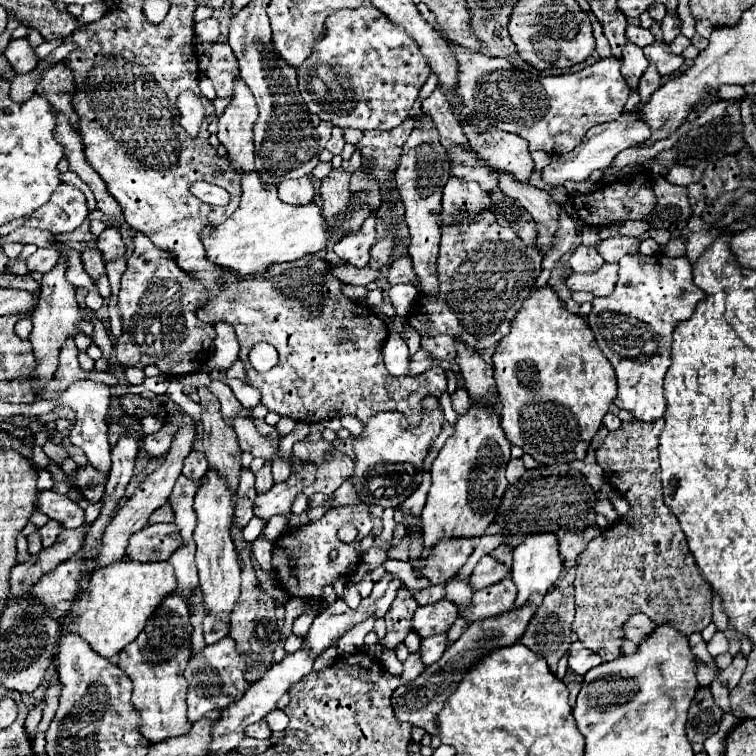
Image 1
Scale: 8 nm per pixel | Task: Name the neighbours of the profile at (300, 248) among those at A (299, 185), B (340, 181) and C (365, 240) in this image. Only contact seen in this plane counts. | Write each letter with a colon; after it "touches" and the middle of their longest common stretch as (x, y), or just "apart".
A: touches (288, 202)
B: touches (345, 207)
C: touches (353, 233)

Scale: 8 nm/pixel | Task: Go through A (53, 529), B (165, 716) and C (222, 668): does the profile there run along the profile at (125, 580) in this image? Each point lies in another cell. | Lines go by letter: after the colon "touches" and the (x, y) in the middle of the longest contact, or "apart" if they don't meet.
A: apart
B: touches (146, 622)
C: apart

